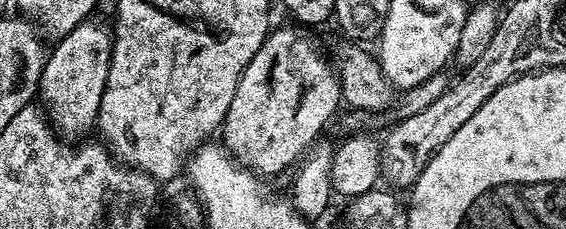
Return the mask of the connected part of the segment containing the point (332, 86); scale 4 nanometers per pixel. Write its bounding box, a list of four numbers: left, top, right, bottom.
[220,27,343,178]

